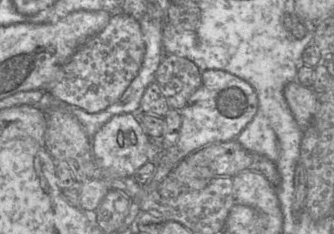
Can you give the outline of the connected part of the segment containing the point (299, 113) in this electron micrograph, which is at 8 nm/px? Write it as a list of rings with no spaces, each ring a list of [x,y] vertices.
[[[298,81],[288,83],[284,88],[284,97],[300,129],[304,132],[317,110],[318,95]]]

